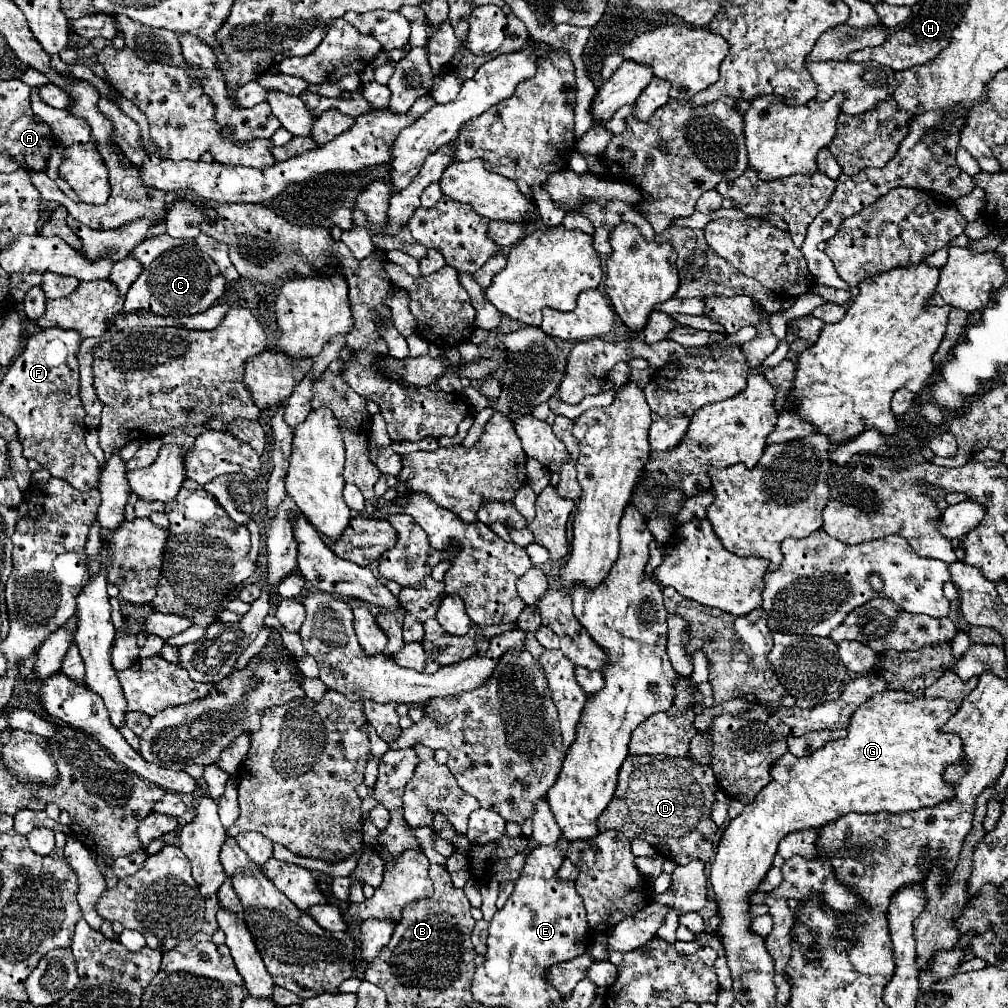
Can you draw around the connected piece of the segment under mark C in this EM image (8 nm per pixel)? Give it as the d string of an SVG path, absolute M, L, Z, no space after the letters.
M196 245L194 247L174 247L162 253L150 267L144 267L140 277L126 293L126 303L122 313L130 311L154 311L162 317L186 317L210 309L224 295L224 279L216 263L204 255Z

